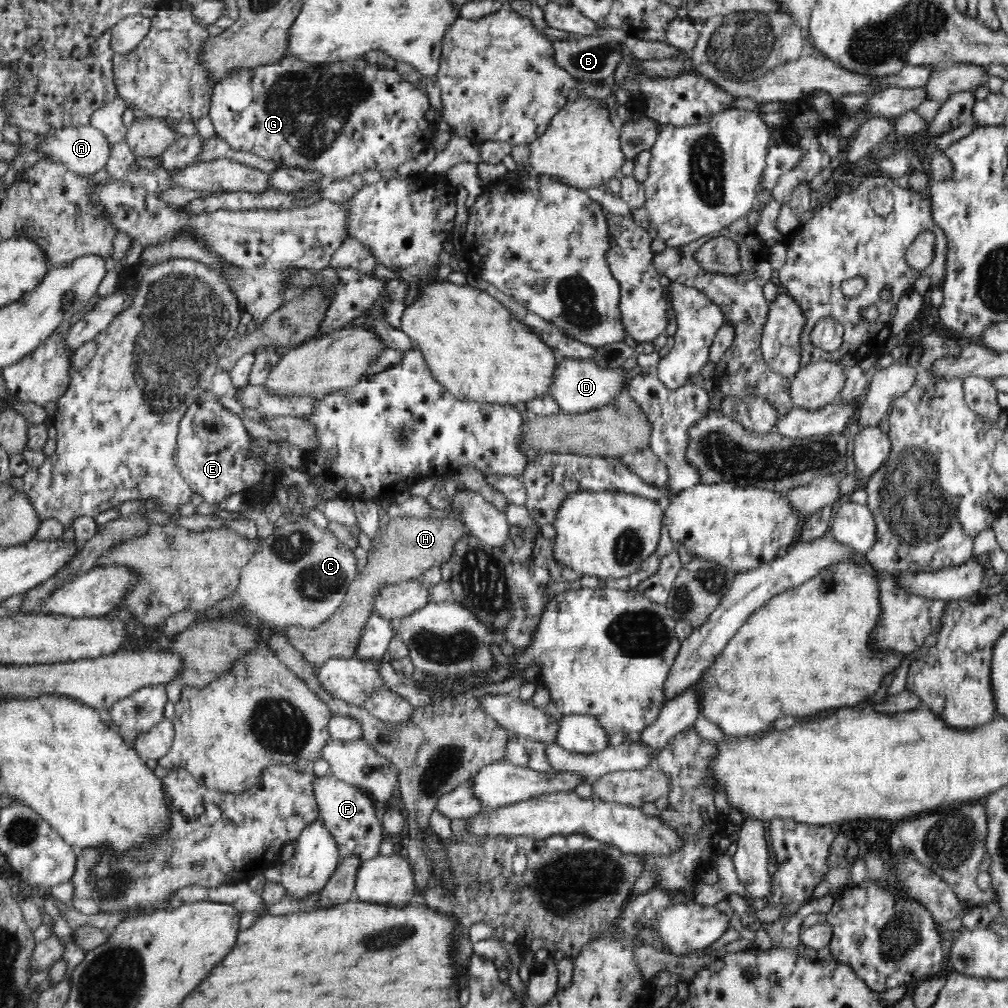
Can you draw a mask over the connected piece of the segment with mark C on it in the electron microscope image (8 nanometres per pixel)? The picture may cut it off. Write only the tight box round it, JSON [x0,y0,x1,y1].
[236,520,357,629]

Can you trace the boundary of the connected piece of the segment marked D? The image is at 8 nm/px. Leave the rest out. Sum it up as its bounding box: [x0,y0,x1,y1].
[548,358,630,414]

